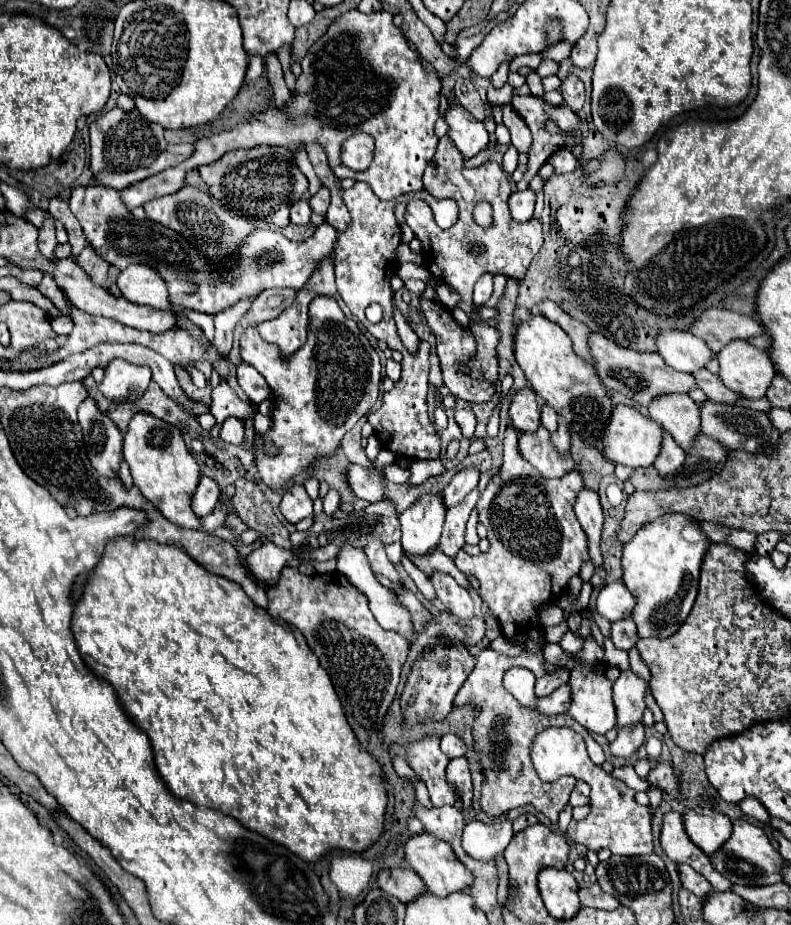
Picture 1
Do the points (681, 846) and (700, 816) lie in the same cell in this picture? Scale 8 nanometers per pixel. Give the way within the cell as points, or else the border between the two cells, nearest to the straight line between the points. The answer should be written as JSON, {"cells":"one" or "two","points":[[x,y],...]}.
{"cells":"two","points":[[682,815],[685,833],[703,853],[709,856]]}

